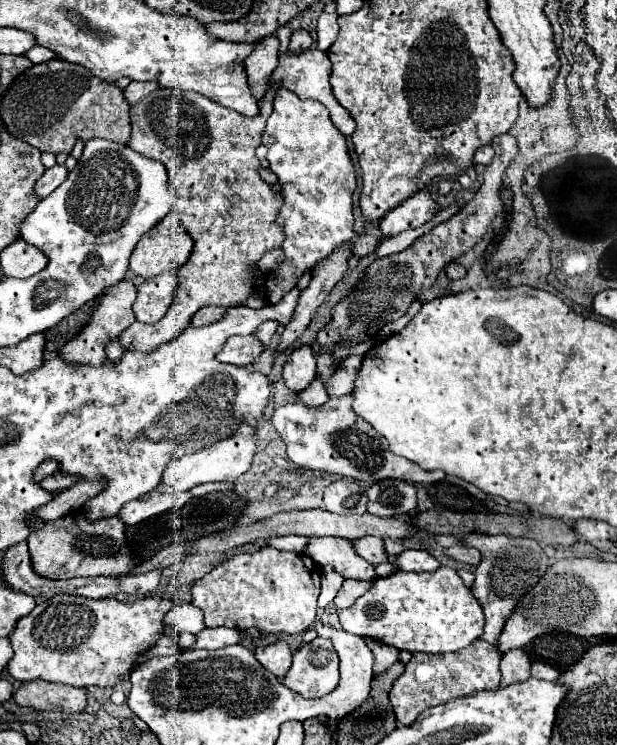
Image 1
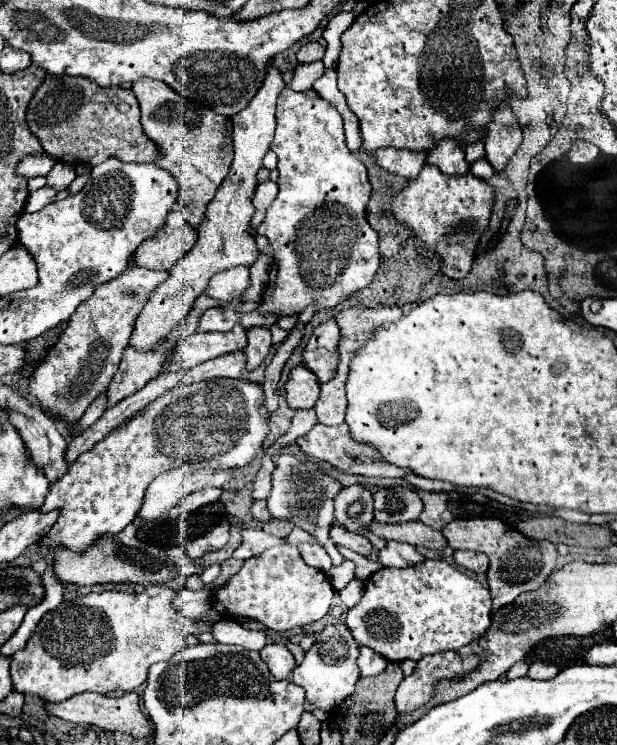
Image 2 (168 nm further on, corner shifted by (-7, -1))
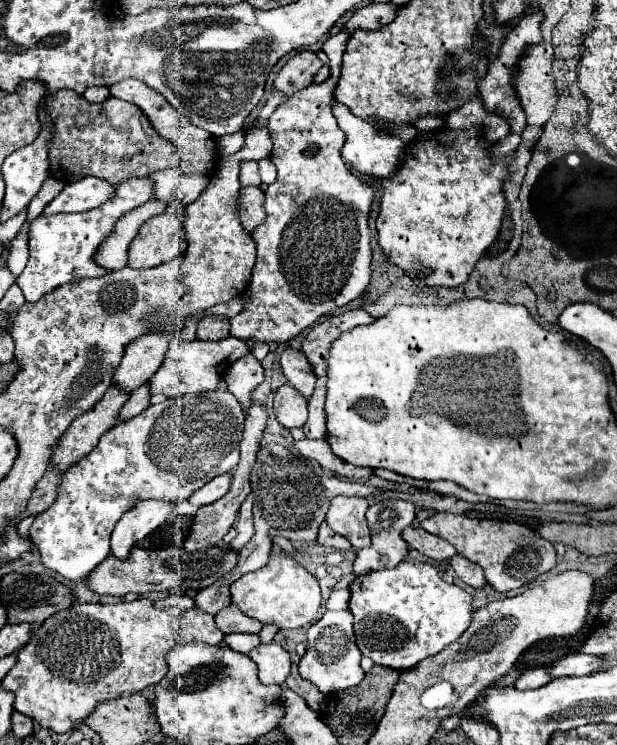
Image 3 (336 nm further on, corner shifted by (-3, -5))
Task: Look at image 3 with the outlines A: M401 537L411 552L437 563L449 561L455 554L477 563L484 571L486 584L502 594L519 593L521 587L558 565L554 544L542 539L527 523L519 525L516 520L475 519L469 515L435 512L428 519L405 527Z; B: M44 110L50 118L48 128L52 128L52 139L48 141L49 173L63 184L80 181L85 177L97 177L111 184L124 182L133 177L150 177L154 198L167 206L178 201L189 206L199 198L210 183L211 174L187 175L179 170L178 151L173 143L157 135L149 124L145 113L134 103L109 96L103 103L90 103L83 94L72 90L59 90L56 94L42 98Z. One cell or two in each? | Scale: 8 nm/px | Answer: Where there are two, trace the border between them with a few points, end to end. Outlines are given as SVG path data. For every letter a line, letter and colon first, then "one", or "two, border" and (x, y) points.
A: two, border (419, 523), (420, 526), (432, 534), (444, 538), (457, 553)
B: two, border (177, 168), (171, 167), (156, 170), (148, 176)

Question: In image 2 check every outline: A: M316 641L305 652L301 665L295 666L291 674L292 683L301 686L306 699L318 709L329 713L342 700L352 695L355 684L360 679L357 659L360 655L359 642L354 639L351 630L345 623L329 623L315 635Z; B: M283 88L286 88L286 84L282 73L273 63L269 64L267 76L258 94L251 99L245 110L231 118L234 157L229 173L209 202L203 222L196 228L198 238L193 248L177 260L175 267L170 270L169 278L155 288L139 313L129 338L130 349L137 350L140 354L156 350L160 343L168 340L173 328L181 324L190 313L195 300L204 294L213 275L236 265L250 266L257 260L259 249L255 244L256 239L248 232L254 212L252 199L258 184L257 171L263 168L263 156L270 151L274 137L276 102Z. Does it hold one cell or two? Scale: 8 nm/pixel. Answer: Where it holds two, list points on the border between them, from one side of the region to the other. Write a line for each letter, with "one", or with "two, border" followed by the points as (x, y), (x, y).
A: one
B: one

